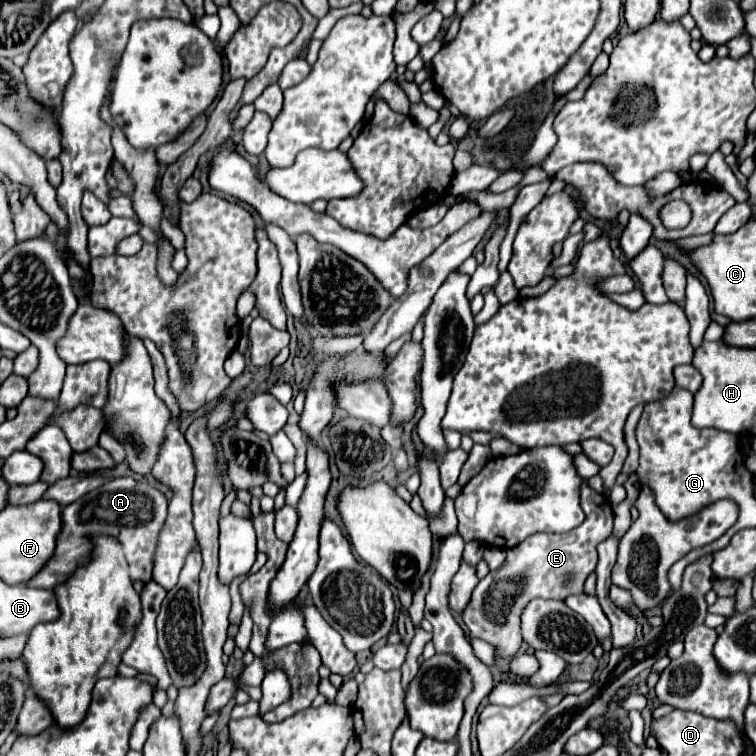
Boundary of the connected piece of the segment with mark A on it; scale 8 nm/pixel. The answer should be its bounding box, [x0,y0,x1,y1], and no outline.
[25,476,167,588]

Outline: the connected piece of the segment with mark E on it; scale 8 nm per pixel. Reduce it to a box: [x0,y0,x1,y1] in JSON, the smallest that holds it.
[463,488,613,659]

